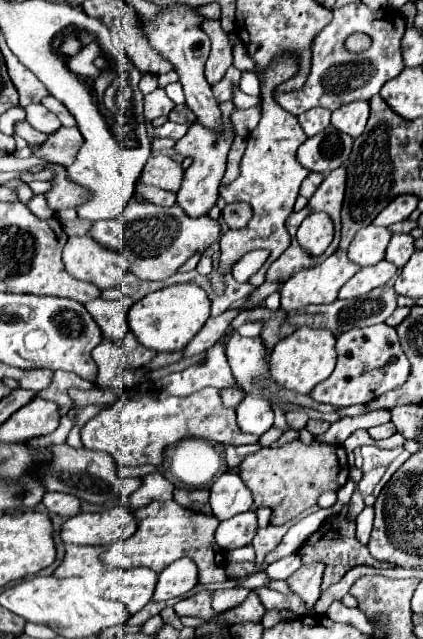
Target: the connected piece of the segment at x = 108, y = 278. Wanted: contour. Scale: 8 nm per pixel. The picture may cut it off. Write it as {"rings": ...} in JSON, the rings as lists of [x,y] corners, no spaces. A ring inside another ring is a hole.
{"rings":[[[88,235],[70,237],[64,245],[62,261],[72,277],[94,283],[98,289],[120,285],[128,273],[128,261],[120,253],[98,245]]]}

